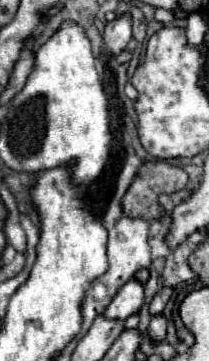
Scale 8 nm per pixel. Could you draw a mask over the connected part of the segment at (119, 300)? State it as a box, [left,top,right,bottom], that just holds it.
[104,278,144,320]

